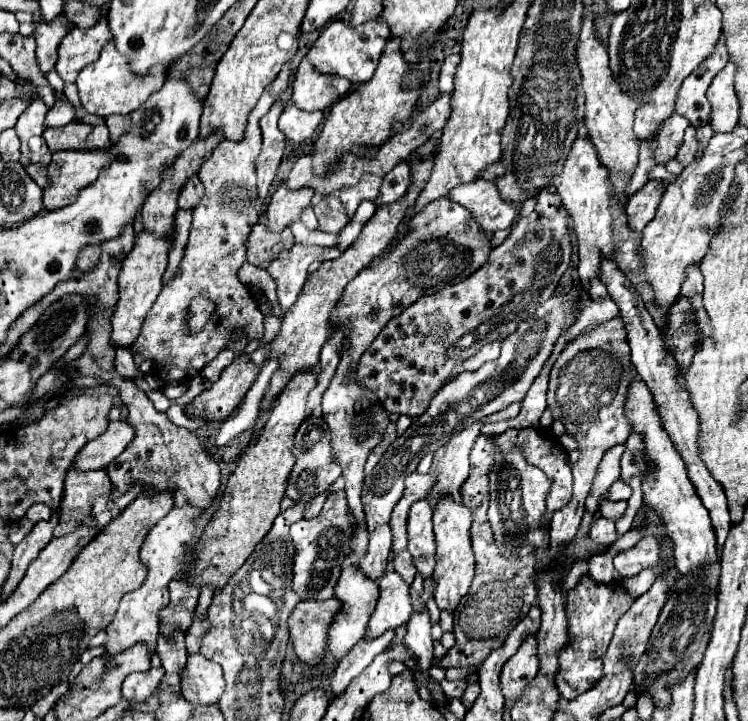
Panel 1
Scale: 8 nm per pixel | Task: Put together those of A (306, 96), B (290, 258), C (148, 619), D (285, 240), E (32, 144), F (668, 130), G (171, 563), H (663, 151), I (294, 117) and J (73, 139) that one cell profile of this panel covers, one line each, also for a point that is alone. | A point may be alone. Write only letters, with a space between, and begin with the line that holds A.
A
B
C G
D
E
F H
I
J

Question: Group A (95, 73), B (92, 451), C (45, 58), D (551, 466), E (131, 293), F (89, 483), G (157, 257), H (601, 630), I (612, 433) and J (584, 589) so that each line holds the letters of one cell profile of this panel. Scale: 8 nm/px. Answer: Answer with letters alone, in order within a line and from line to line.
A
B
C
D
E G
F
H J
I

